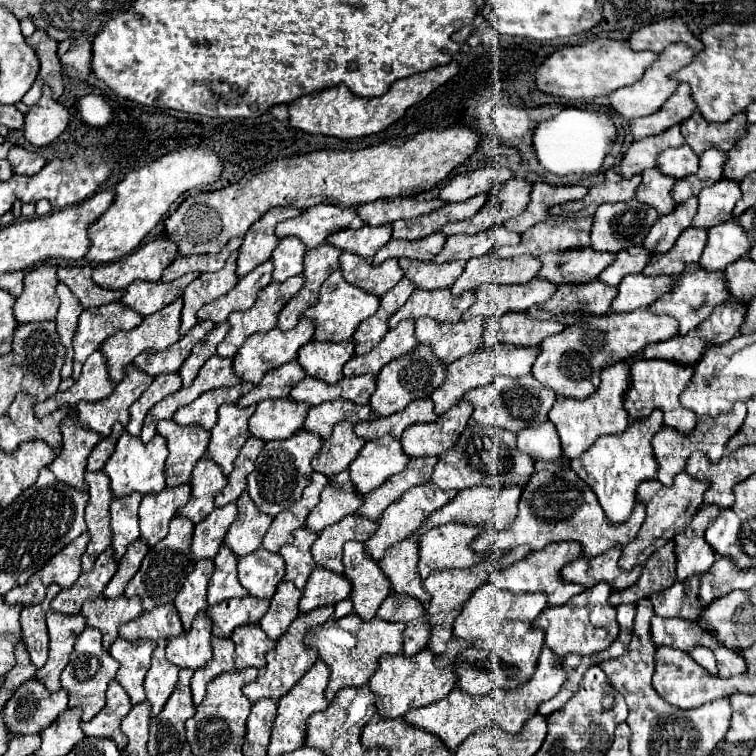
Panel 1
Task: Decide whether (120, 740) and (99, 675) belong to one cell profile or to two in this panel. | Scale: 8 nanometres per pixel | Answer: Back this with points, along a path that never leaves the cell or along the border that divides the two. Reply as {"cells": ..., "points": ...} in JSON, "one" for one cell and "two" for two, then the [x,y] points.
{"cells":"two","points":[[81,722],[90,721],[92,717],[95,717],[105,707],[105,694],[107,688],[110,684],[110,681],[114,680]]}

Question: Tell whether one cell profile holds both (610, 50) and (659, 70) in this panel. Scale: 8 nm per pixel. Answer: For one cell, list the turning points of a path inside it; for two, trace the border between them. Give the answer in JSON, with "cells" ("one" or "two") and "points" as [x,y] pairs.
{"cells":"two","points":[[608,96],[616,89],[633,85],[636,81],[639,81],[642,75],[644,75],[645,70],[656,61],[658,54]]}

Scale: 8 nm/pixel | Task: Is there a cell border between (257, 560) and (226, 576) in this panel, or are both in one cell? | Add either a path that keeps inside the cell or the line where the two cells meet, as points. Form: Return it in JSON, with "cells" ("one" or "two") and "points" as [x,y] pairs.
{"cells":"two","points":[[238,558],[237,576],[240,580],[240,583],[242,584],[242,587],[244,587],[244,589],[248,592],[248,596]]}

